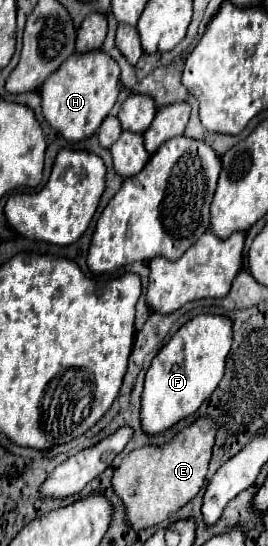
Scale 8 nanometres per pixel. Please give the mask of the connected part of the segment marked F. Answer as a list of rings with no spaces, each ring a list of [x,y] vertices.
[[[197,315],[185,323],[153,357],[141,395],[141,429],[147,435],[165,433],[181,419],[193,415],[211,397],[223,379],[233,337],[231,325],[233,323],[221,315]]]

